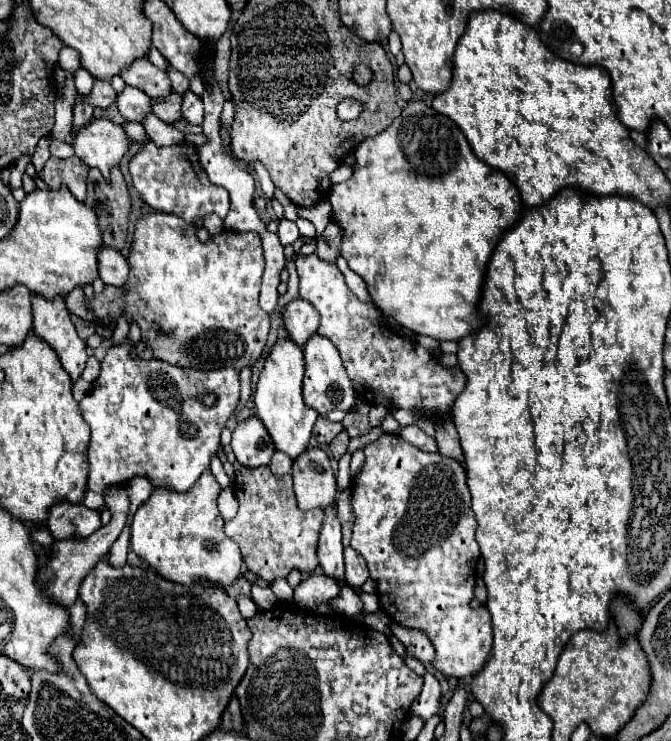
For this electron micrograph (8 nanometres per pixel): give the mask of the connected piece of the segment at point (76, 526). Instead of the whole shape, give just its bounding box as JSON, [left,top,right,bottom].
[46,502,102,540]

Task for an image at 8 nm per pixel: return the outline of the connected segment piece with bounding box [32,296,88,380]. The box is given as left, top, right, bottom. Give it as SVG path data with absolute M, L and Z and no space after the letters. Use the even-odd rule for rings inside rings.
M32 296L32 316L34 316L34 334L44 338L54 352L62 358L68 358L66 370L76 380L86 366L86 344L78 338L70 312L66 308L64 296L48 300L44 296Z

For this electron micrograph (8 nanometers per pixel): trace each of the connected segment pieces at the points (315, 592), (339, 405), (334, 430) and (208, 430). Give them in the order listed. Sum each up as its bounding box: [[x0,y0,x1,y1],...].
[[294,576,340,610],[304,334,356,414],[314,418,344,444],[80,342,240,492]]

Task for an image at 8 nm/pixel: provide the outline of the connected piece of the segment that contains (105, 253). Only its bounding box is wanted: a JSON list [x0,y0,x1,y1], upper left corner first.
[98,246,128,286]

